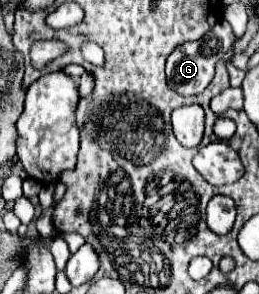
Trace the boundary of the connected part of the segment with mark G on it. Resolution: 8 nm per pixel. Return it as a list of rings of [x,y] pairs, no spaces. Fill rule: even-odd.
[[[219,21],[215,23],[215,27],[205,33],[201,39],[191,41],[191,43],[183,43],[179,47],[173,49],[173,53],[167,59],[167,85],[177,91],[183,97],[189,95],[199,95],[205,91],[205,87],[211,83],[213,73],[215,73],[215,65],[217,61],[223,59],[223,55],[229,51],[229,47],[233,45],[235,35],[233,29],[227,21]]]

